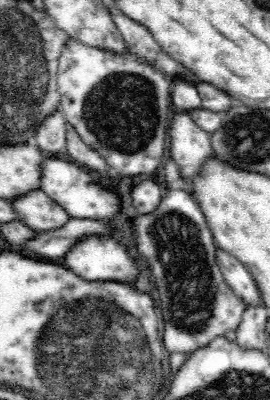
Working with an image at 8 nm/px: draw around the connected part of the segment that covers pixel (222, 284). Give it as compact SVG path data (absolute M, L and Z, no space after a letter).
M168 190L162 204L152 212L144 214L136 226L134 226L138 250L144 256L144 260L150 264L152 274L156 278L156 288L162 304L164 314L164 332L162 342L166 352L170 354L194 354L196 350L206 348L214 338L224 338L228 332L238 332L238 326L242 322L244 310L250 306L244 302L244 298L236 296L236 292L226 284L224 274L220 272L216 264L216 244L212 230L208 228L208 220L204 212L200 212L198 198L192 198L190 194L182 190Z

